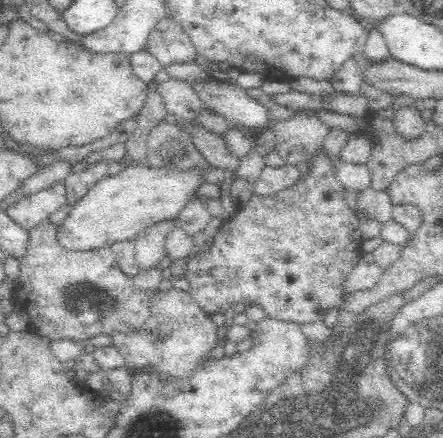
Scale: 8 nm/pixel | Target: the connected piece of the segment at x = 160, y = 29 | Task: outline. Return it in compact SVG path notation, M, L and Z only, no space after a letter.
M160 18L148 35L144 50L152 53L163 66L195 61L198 55L189 36L172 18Z

